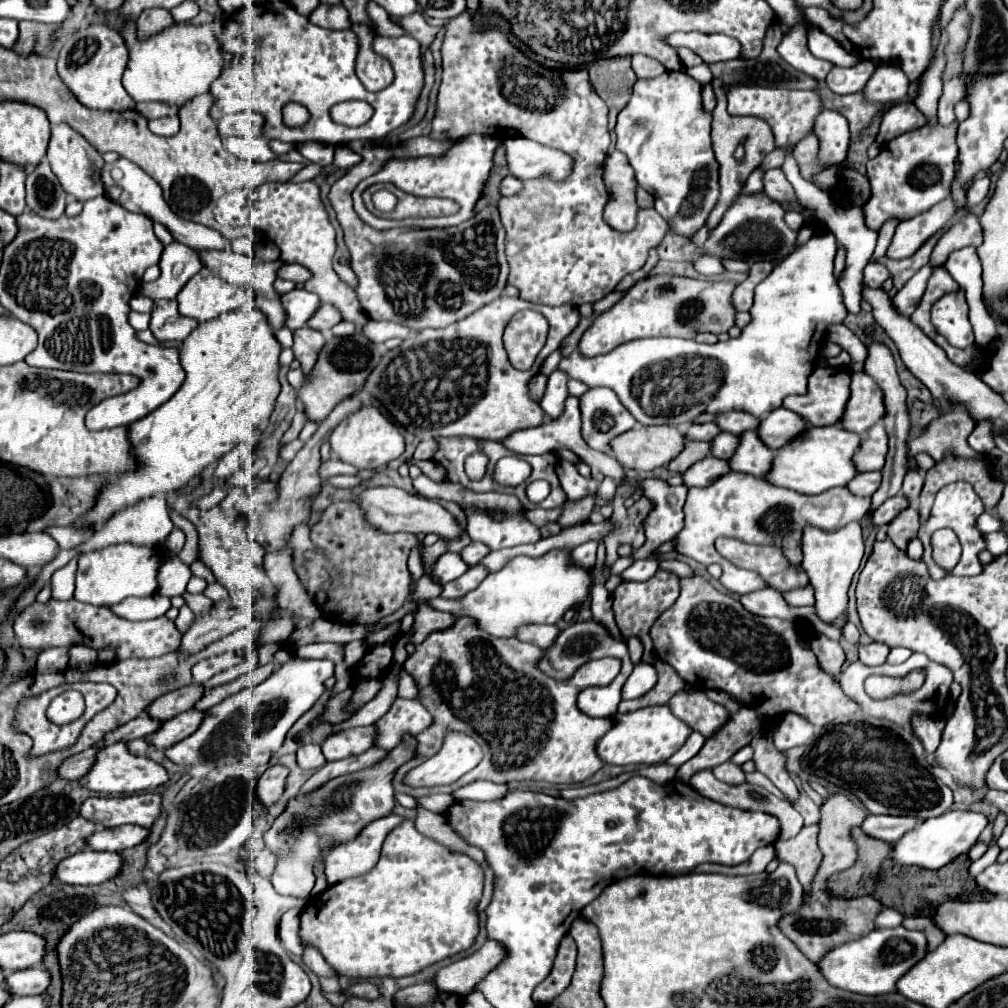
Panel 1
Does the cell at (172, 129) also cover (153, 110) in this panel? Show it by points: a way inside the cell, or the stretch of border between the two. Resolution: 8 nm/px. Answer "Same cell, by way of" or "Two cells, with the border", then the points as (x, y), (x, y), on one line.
Two cells, with the border (148, 120), (179, 114)

